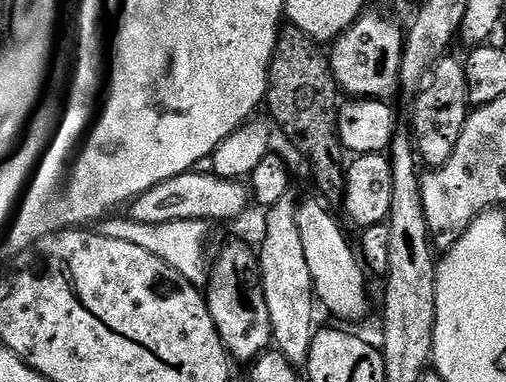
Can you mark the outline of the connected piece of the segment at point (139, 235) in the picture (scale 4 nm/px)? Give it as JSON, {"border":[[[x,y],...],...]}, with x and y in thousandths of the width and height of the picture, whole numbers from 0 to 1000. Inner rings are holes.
{"border":[[[215,565],[196,584],[194,610],[217,618],[217,628],[243,628],[247,639],[273,639],[273,649],[289,649],[289,660],[304,660],[336,702],[350,707],[368,733],[389,743],[413,736],[411,641],[419,634],[421,594],[399,576],[344,576],[336,586],[281,586],[257,565]]]}

